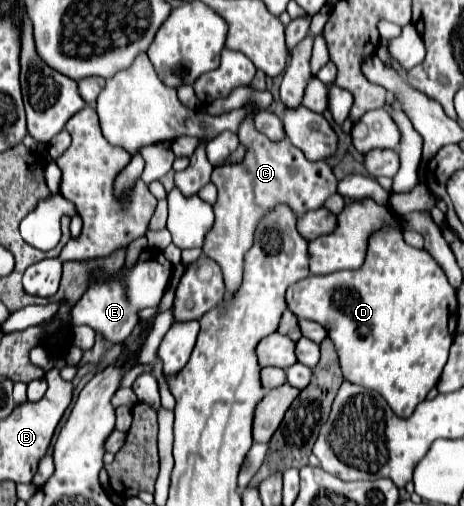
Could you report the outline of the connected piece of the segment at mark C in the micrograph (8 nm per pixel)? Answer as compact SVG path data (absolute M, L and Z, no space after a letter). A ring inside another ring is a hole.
M245 119L239 127L239 141L247 147L245 159L239 165L213 169L211 183L217 187L217 201L213 205L215 223L203 239L203 253L217 261L223 271L225 299L231 299L241 285L245 253L251 249L257 223L267 215L267 211L273 211L283 203L297 215L303 215L311 209L323 207L325 199L337 193L337 179L327 161L307 161L287 138L270 141L255 131L253 119Z

